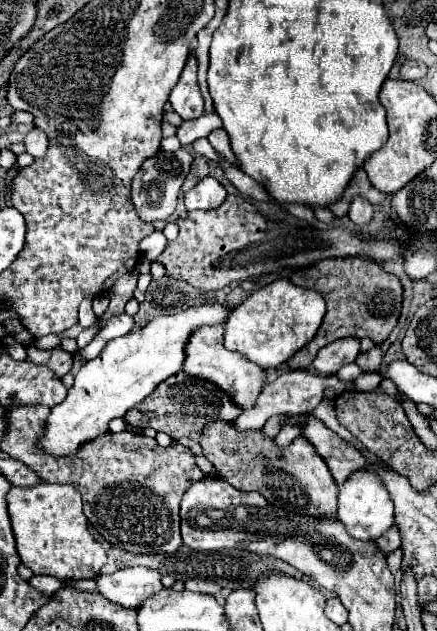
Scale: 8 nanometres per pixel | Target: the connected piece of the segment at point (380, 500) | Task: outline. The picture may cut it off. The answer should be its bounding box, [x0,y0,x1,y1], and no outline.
[337,469,393,539]

